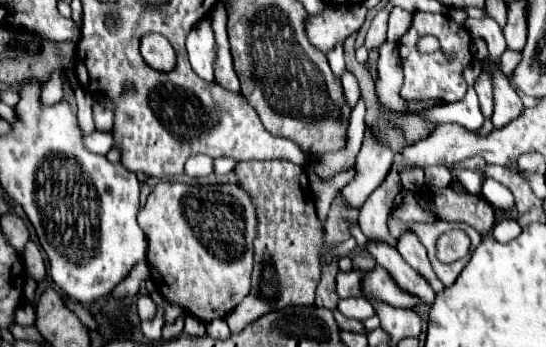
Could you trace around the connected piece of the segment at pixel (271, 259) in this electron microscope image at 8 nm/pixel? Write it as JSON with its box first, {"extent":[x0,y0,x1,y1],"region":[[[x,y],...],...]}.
{"extent":[226,160,324,330],"region":[[[248,160],[238,162],[236,170],[240,186],[252,196],[256,208],[258,208],[258,236],[254,242],[254,272],[252,272],[252,290],[250,294],[226,316],[226,322],[230,330],[242,330],[252,320],[274,312],[278,308],[286,306],[314,306],[314,294],[316,286],[322,276],[322,264],[324,264],[324,224],[318,220],[316,214],[316,202],[314,194],[308,184],[308,176],[302,166],[296,166],[286,160]]]}

